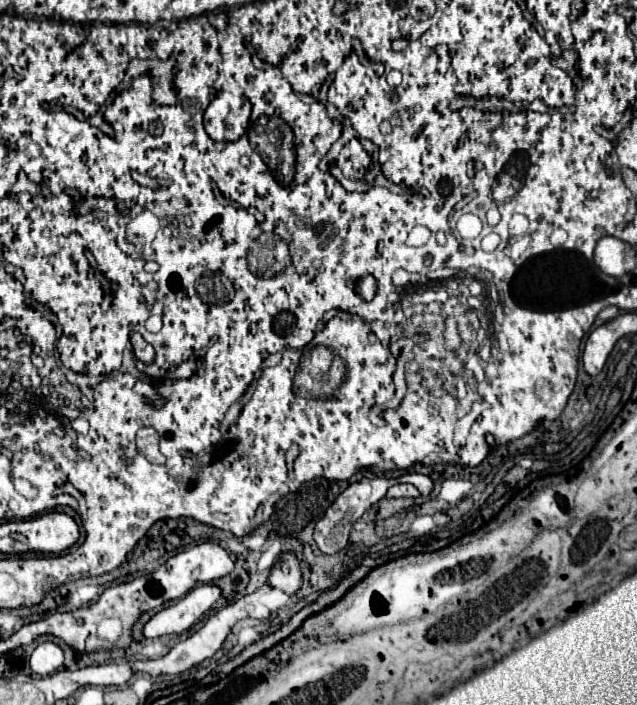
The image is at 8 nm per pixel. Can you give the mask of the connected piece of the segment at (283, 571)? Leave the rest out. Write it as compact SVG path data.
M282 553L276 565L270 571L268 585L282 589L288 595L294 595L302 587L302 573L294 553Z

